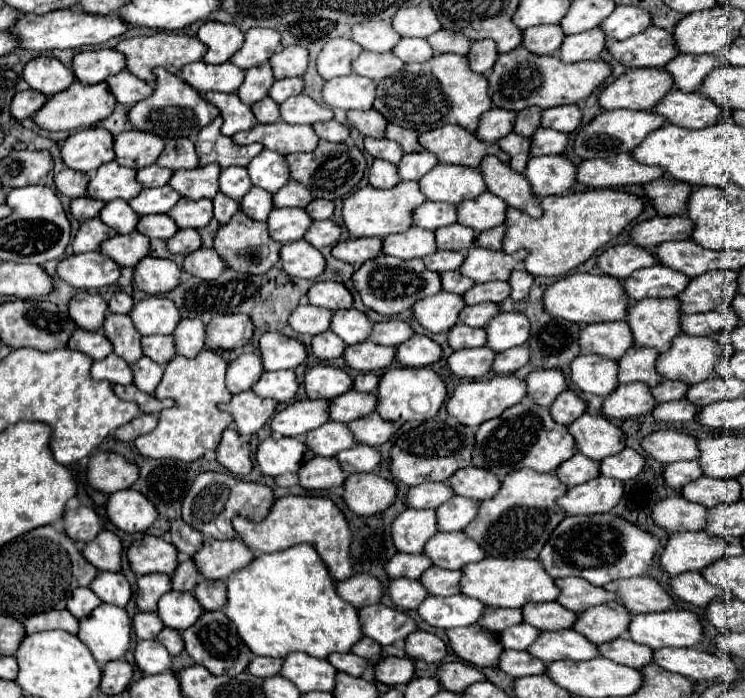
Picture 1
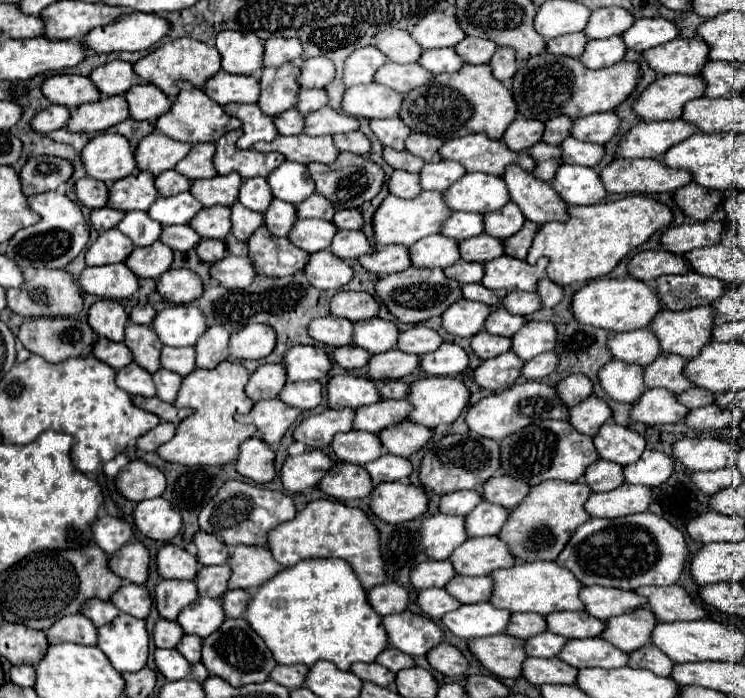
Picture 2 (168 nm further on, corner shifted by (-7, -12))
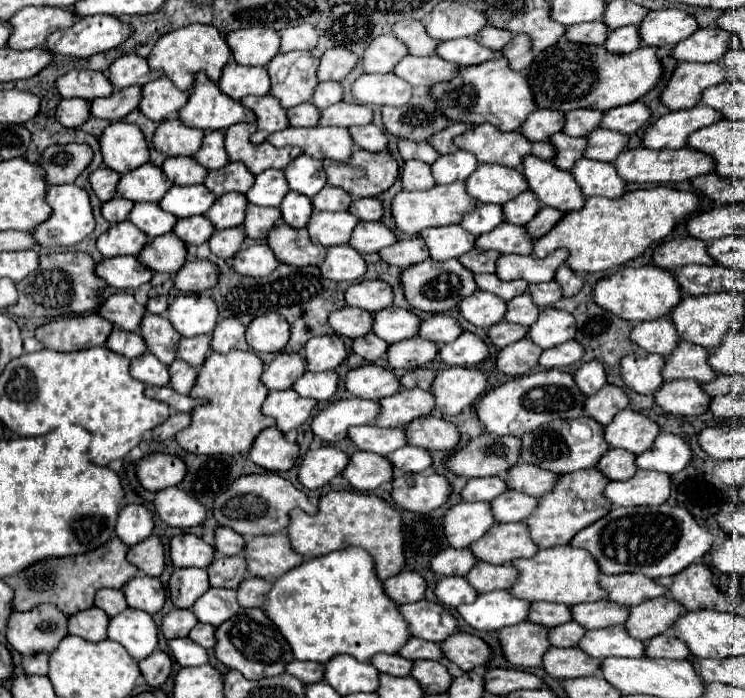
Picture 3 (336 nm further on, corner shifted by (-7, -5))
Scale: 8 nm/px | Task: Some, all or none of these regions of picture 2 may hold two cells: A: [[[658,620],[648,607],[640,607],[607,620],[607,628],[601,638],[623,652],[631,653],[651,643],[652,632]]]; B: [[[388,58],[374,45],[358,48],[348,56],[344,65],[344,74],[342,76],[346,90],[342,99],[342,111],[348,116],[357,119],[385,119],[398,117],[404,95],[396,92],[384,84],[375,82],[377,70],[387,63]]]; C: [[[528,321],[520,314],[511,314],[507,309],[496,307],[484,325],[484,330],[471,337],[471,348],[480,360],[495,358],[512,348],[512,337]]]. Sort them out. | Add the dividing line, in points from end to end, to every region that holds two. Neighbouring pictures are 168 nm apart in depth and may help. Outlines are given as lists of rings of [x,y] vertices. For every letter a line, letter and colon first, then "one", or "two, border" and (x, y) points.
A: one
B: two, border (374, 81), (350, 85), (346, 88)
C: two, border (484, 328), (491, 333), (511, 337)

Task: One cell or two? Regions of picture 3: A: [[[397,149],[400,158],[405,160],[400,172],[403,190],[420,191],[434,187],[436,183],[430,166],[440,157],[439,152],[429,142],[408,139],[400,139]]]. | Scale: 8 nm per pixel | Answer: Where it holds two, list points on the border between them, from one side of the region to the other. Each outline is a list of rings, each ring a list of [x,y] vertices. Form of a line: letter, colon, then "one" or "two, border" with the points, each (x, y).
A: two, border (405, 160), (419, 159), (430, 165)

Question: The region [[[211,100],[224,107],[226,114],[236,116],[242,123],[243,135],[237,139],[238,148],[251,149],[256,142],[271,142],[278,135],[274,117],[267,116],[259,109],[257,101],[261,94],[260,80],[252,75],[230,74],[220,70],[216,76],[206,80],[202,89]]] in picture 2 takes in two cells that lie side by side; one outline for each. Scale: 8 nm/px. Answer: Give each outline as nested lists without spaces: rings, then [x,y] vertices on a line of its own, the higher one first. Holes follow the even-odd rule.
[[[224,70],[207,79],[202,90],[222,107],[232,103],[257,103],[261,94],[260,80],[255,76],[230,74]]]
[[[257,103],[226,104],[224,109],[242,123],[243,135],[236,142],[238,148],[251,149],[256,142],[271,142],[278,135],[274,117],[264,114]]]

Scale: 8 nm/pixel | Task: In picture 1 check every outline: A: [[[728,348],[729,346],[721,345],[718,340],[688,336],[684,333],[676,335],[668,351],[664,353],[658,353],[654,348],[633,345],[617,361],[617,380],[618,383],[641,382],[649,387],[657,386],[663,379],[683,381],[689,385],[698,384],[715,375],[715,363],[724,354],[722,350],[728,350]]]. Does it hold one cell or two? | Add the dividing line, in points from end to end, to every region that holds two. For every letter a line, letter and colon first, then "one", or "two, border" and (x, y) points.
A: two, border (659, 353), (654, 360), (654, 369), (663, 378)

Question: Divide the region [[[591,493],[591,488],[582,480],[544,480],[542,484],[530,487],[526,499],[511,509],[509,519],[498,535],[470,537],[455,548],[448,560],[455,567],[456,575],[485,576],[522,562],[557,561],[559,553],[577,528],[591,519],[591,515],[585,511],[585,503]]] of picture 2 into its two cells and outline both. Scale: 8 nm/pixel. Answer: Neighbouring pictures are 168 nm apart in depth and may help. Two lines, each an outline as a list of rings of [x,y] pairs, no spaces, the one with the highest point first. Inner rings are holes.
[[[544,480],[542,484],[530,487],[526,499],[522,500],[515,509],[511,509],[509,519],[498,532],[498,538],[507,544],[511,555],[515,556],[516,565],[522,562],[557,561],[559,553],[563,551],[577,528],[591,519],[591,515],[585,511],[585,503],[591,493],[591,488],[582,480],[576,482]]]
[[[498,535],[470,537],[455,548],[448,558],[456,570],[456,575],[485,576],[495,570],[516,566],[516,558]]]

